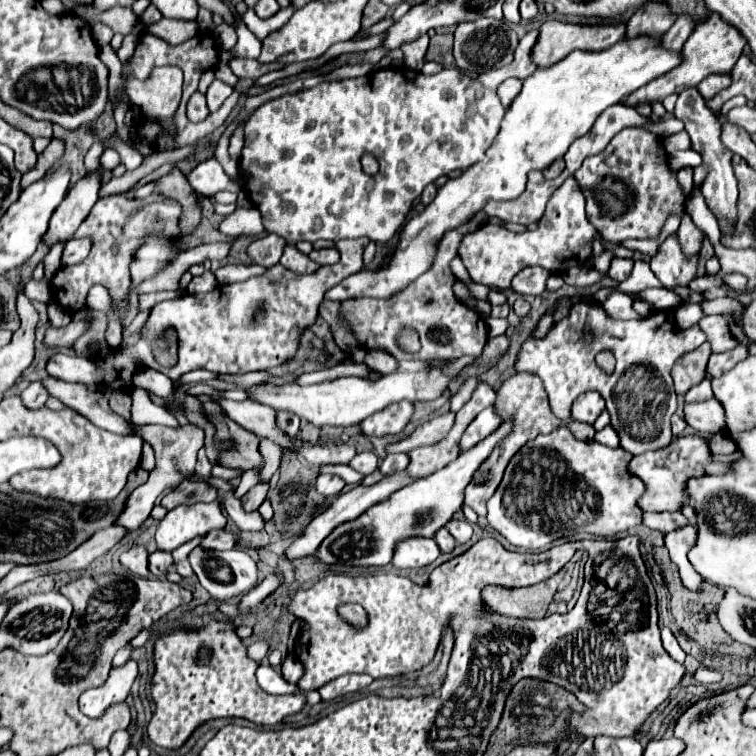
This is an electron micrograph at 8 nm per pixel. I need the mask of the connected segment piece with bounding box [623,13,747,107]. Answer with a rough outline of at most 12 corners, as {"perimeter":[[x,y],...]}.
{"perimeter":[[717,13],[697,25],[681,63],[625,99],[625,107],[663,101],[729,73],[745,37]]}

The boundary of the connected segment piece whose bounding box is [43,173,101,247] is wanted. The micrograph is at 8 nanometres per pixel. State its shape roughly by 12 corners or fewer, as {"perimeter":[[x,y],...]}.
{"perimeter":[[99,173],[83,177],[55,209],[43,243],[73,239],[97,203]]}

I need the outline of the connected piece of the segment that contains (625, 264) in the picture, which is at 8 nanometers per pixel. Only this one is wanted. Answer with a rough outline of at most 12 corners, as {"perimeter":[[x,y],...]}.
{"perimeter":[[613,259],[609,277],[623,281],[633,271],[633,259]]}

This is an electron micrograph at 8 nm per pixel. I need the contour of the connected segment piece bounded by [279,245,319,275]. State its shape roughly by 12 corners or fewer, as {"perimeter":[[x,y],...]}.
{"perimeter":[[285,245],[279,261],[293,273],[313,273],[319,269],[295,245]]}

